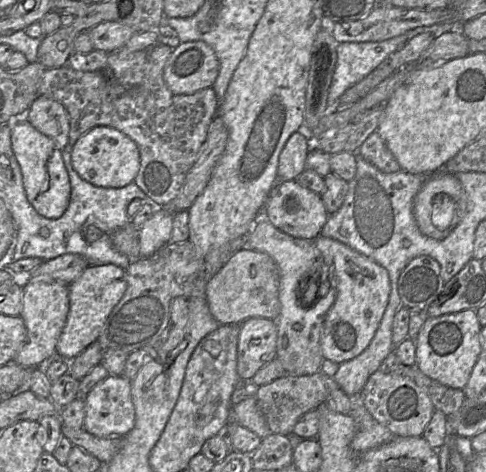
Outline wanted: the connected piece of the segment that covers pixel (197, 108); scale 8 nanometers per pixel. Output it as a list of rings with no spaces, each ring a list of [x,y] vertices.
[[[157,43],[148,50],[148,64],[142,82],[134,87],[124,86],[109,79],[105,71],[77,71],[64,65],[48,68],[39,86],[39,96],[60,102],[68,112],[70,121],[69,146],[96,126],[115,128],[129,136],[138,146],[140,168],[134,179],[136,185],[151,199],[155,207],[163,207],[180,192],[186,175],[192,167],[199,149],[207,137],[208,128],[217,115],[219,102],[212,87],[192,94],[177,94],[164,81],[164,66],[174,48]]]

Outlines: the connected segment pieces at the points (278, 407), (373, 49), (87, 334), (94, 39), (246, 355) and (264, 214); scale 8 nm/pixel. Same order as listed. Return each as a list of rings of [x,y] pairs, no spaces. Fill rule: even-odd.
[[[319,371],[312,375],[278,378],[271,383],[258,387],[255,397],[271,432],[293,435],[293,428],[300,417],[306,412],[326,404],[329,395],[337,388],[340,387],[332,377]]]
[[[464,22],[460,23],[440,23],[431,26],[418,27],[410,30],[402,35],[379,42],[344,42],[338,43],[336,48],[337,60],[332,82],[328,95],[329,110],[340,109],[338,100],[340,96],[350,87],[364,79],[371,73],[380,63],[382,63],[391,53],[400,49],[407,41],[420,33],[430,33],[437,37],[443,33],[462,33]]]
[[[113,264],[88,266],[76,280],[68,285],[69,312],[56,345],[56,354],[60,358],[71,361],[95,342],[111,311],[123,297],[126,288],[126,270]]]
[[[109,21],[92,27],[88,33],[95,50],[111,53],[124,47],[136,32],[129,26]]]
[[[253,317],[240,324],[237,348],[237,373],[243,381],[250,381],[264,365],[276,357],[277,327],[272,319]]]
[[[278,180],[272,188],[259,218],[264,218],[282,232],[313,241],[320,235],[329,213],[326,210],[321,195],[302,186],[296,180]]]

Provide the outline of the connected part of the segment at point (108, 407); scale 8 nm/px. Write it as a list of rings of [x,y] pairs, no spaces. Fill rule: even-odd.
[[[108,375],[86,396],[83,429],[97,437],[123,437],[135,425],[135,408],[131,394],[131,380],[123,375]]]

